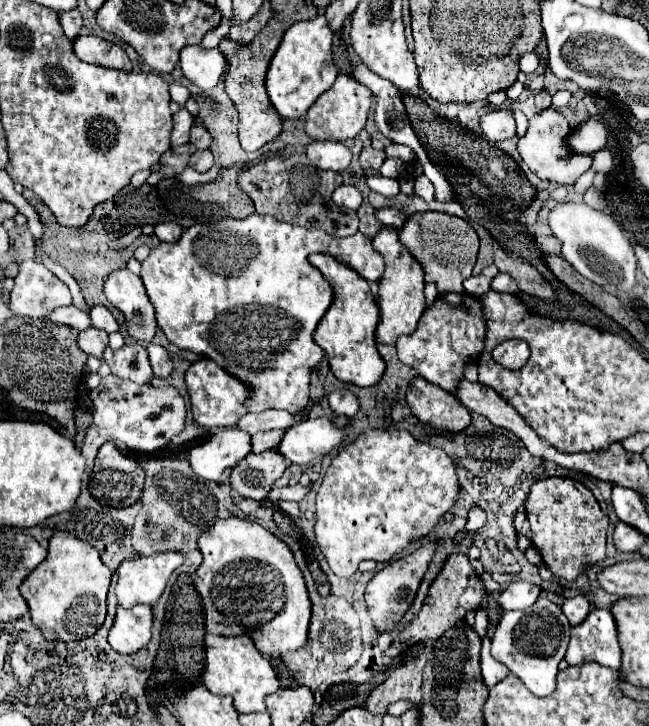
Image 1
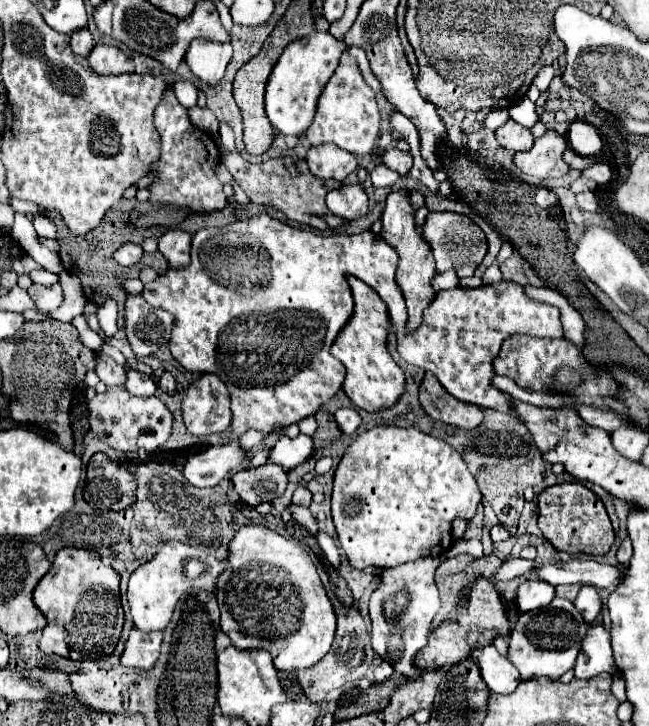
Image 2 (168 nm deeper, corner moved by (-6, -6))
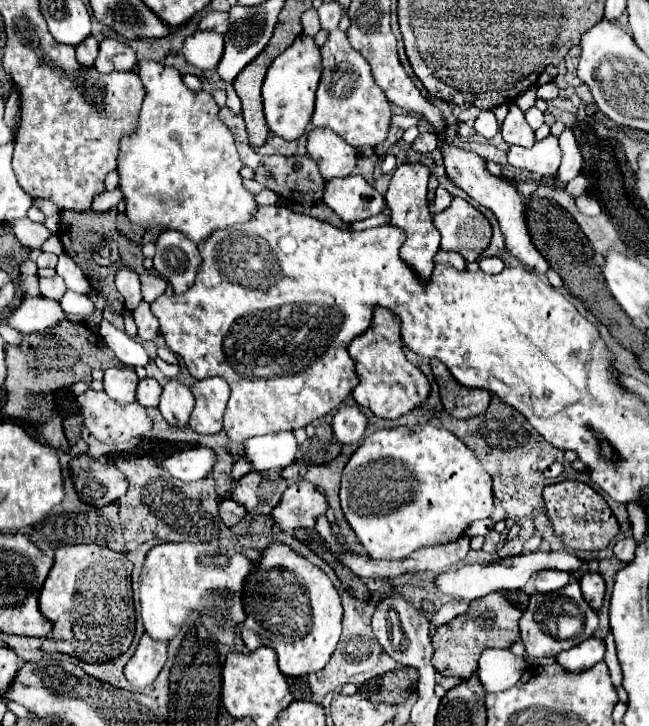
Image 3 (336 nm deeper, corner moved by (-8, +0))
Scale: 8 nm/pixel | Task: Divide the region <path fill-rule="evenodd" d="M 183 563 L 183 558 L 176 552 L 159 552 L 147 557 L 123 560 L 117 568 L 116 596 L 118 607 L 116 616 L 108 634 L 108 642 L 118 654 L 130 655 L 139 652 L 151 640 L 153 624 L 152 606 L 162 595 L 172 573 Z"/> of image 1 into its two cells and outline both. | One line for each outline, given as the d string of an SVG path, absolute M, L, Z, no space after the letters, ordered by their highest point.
M173 551L123 560L117 568L118 605L125 609L136 607L138 603L152 607L182 563L183 558Z
M138 603L136 607L125 609L118 605L115 615L107 637L115 652L130 655L147 646L151 640L152 607Z

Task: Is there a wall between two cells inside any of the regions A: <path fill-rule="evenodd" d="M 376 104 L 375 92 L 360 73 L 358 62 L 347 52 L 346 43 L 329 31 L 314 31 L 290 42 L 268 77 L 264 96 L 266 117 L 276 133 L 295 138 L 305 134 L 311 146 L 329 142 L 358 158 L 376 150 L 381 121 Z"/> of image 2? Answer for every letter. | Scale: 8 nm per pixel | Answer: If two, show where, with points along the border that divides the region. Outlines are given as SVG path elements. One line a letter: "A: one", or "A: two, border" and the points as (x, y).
A: two, border (346, 51), (339, 56), (333, 73), (319, 94), (313, 119), (305, 133)

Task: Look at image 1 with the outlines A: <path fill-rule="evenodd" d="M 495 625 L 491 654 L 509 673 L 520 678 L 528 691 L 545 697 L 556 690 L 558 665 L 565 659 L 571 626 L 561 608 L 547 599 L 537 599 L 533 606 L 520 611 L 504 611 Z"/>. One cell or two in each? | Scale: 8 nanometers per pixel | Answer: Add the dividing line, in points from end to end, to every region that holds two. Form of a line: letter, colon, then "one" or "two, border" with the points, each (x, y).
A: one

